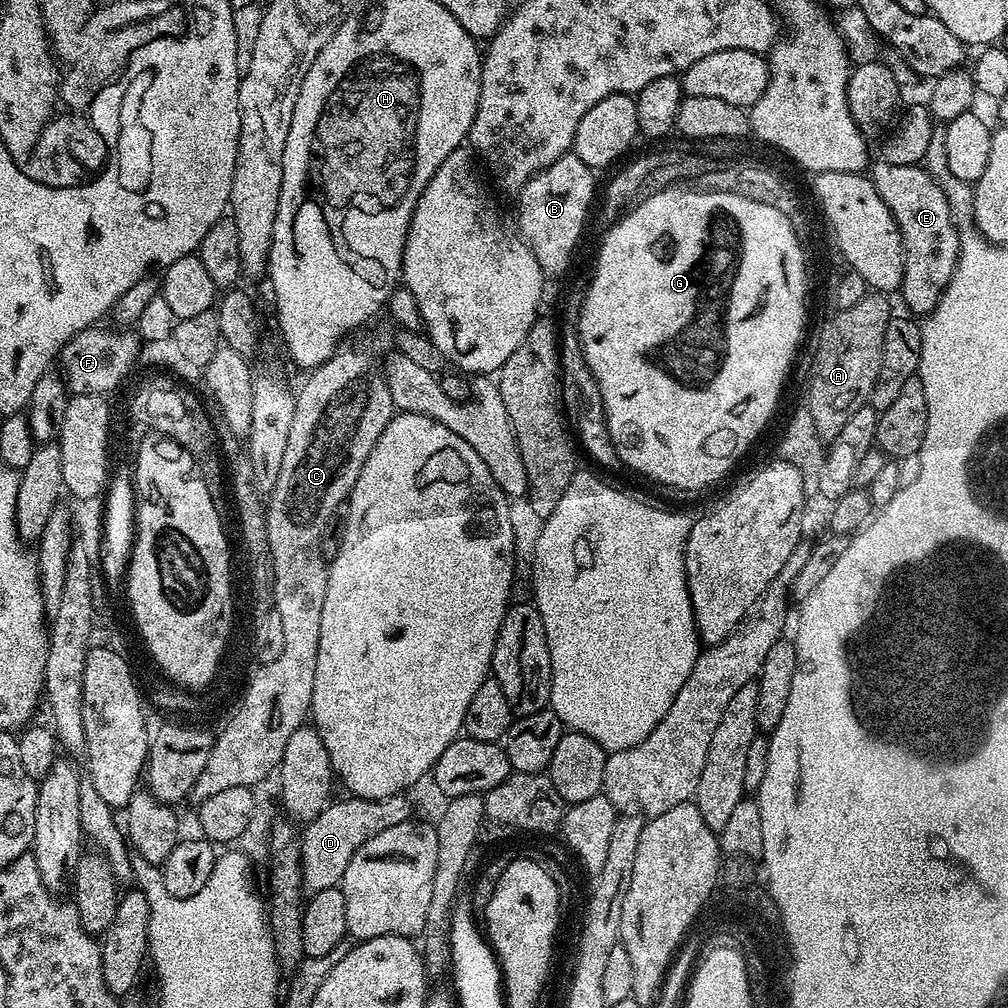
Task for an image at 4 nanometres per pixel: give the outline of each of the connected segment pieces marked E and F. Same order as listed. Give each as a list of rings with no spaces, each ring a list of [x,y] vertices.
[[[880,158],[871,165],[870,179],[902,234],[904,273],[898,296],[904,299],[909,313],[923,318],[938,306],[960,257],[960,229],[950,210],[950,202],[939,180],[920,164],[896,166]]]
[[[93,326],[78,333],[61,350],[58,357],[58,364],[64,367],[63,382],[72,396],[109,394],[108,392],[114,391],[131,374],[132,367],[135,366],[136,359],[140,356],[141,341],[131,331],[99,332],[98,329],[99,327]]]

